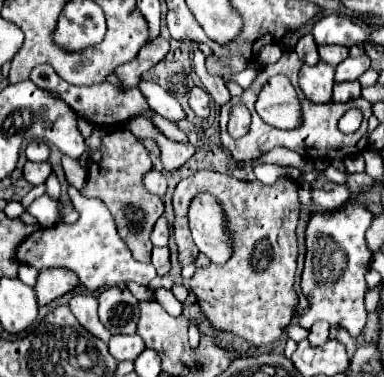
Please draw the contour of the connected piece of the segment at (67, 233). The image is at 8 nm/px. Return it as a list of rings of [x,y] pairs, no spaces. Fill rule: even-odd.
[[[69,186],[69,198],[79,212],[79,220],[75,224],[59,222],[51,228],[39,228],[31,234],[19,248],[17,260],[21,264],[31,264],[37,270],[43,268],[69,268],[79,276],[81,286],[89,292],[109,286],[123,286],[127,282],[135,282],[148,287],[157,276],[151,263],[137,262],[127,248],[127,244],[117,234],[117,226],[107,207],[98,198],[88,198],[79,194],[73,186]],[[97,216],[97,218],[95,218]]]

